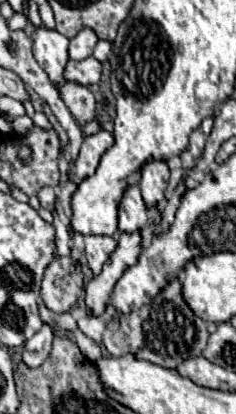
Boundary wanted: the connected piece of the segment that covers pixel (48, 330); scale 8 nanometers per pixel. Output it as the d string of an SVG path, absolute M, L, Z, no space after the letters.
M42 324L40 332L36 332L26 344L24 344L24 354L22 354L22 360L28 364L28 366L40 366L50 350L52 350L52 326L50 324Z

